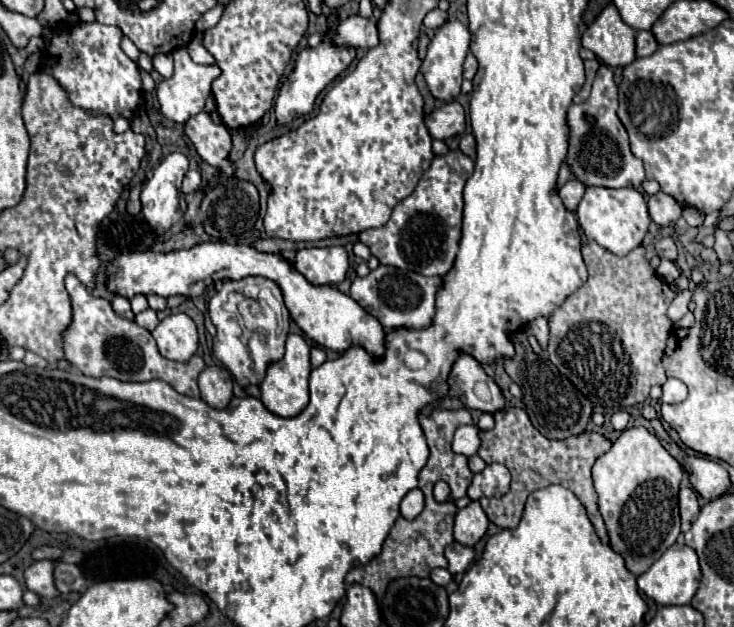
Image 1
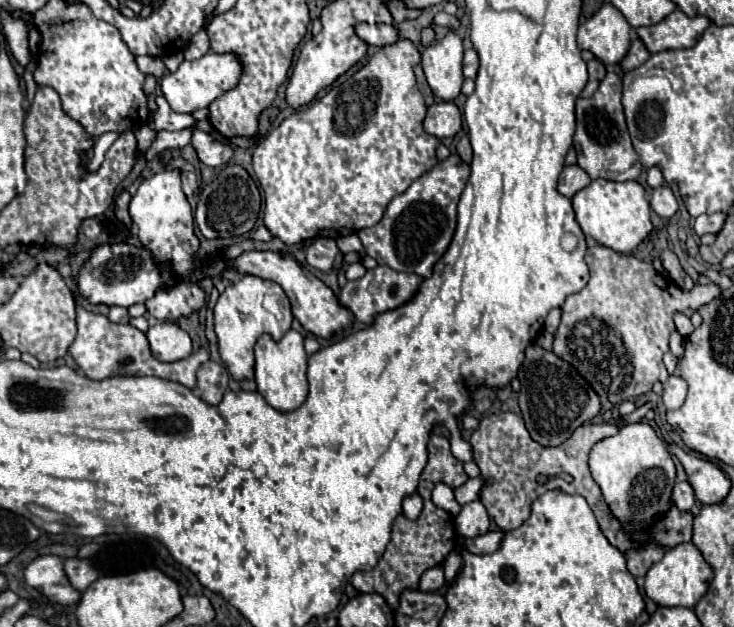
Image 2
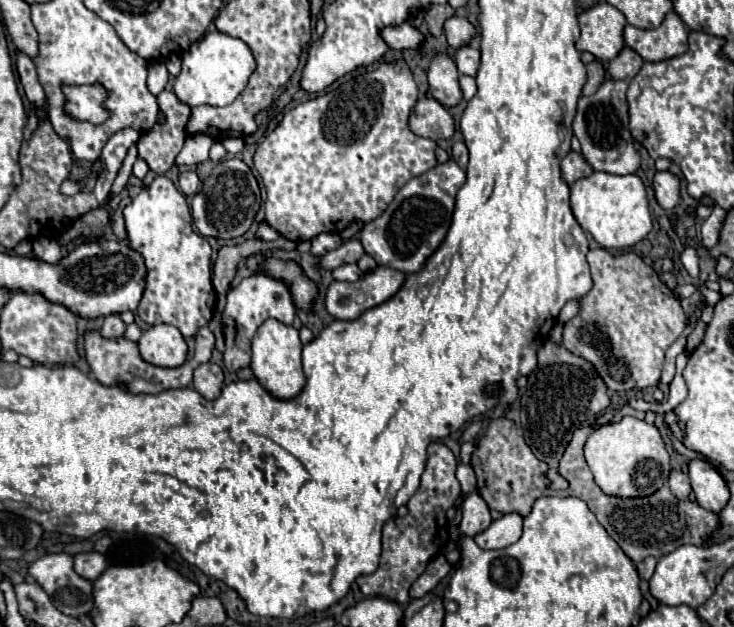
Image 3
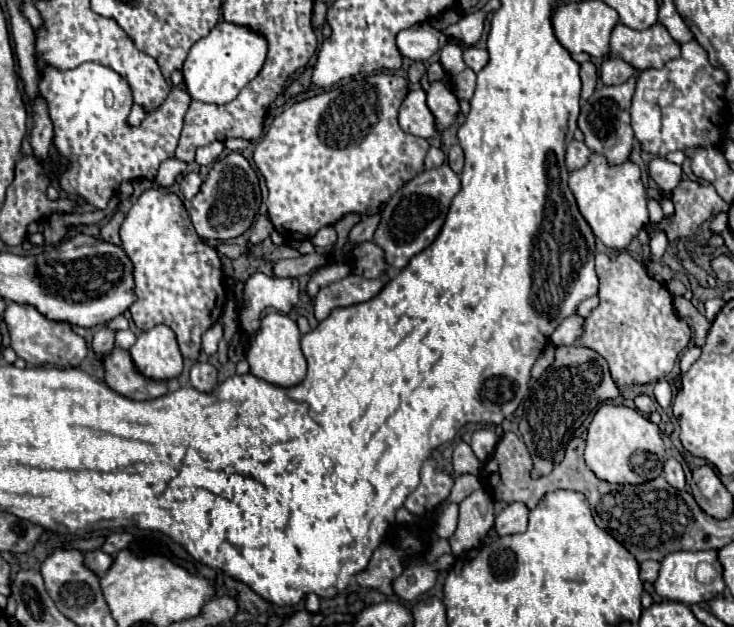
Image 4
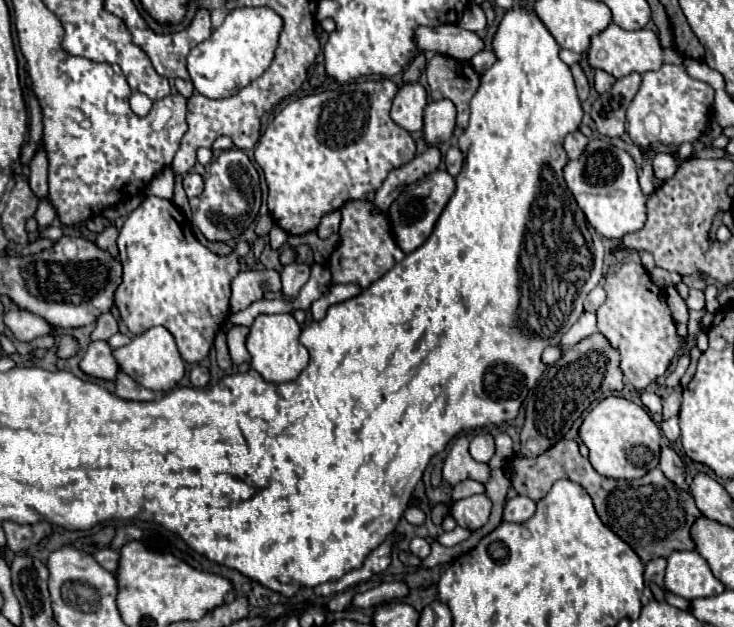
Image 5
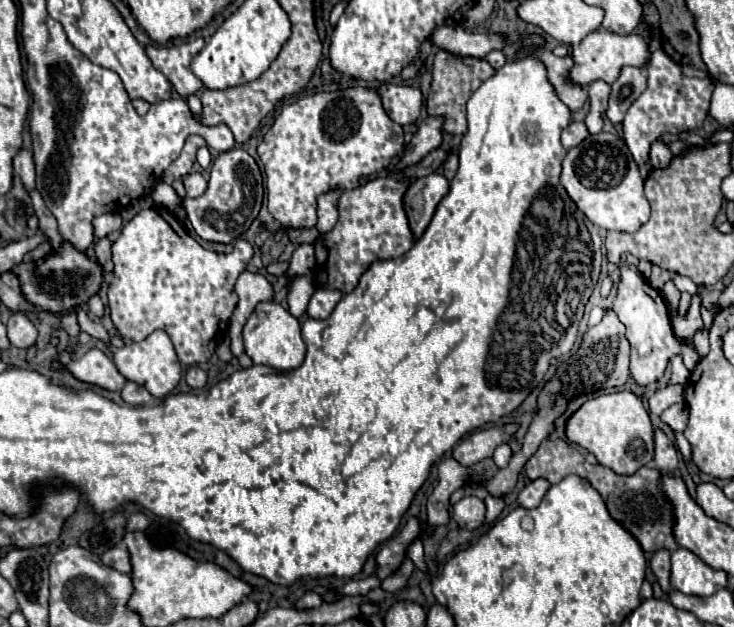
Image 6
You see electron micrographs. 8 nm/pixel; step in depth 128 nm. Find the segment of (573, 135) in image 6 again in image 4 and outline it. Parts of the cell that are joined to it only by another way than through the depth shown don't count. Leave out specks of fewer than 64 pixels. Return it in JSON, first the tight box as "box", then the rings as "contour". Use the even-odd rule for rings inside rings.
{"box":[566,140,592,172],"contour":[[[572,140],[568,144],[568,150],[566,150],[566,168],[570,172],[574,172],[576,168],[582,168],[584,164],[588,164],[588,156],[592,152],[588,150],[588,146],[584,142],[578,142],[578,140]]]}

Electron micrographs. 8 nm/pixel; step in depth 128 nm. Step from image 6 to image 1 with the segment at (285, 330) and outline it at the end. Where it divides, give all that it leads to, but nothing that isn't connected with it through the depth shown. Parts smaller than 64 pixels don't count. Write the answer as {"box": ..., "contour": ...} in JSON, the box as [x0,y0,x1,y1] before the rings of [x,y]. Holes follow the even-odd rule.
{"box":[260,334,312,418],"contour":[[[290,334],[286,340],[286,354],[282,360],[274,362],[268,366],[266,378],[260,384],[260,392],[262,392],[262,404],[276,416],[282,418],[292,418],[298,416],[308,400],[310,400],[310,392],[308,392],[308,378],[310,378],[312,366],[310,366],[310,346],[304,342],[302,336],[298,334]]]}

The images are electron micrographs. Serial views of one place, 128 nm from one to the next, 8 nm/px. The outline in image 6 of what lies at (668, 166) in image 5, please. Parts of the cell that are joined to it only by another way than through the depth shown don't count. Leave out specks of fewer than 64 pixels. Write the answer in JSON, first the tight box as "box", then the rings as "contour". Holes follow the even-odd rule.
{"box":[650,140,672,168],"contour":[[[656,140],[650,148],[650,164],[654,168],[666,168],[670,164],[670,160],[672,160],[672,152],[668,150],[668,146],[664,142]]]}

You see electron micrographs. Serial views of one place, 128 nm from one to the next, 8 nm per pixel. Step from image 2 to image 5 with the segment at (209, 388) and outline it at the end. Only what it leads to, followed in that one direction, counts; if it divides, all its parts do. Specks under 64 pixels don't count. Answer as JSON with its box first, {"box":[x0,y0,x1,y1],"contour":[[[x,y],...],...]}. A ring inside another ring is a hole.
{"box":[190,364,210,388],"contour":[[[200,364],[192,366],[192,370],[190,370],[190,382],[192,382],[192,386],[196,386],[196,388],[206,386],[206,384],[210,382],[210,372],[208,372],[208,368],[206,368],[206,366],[200,366]]]}

